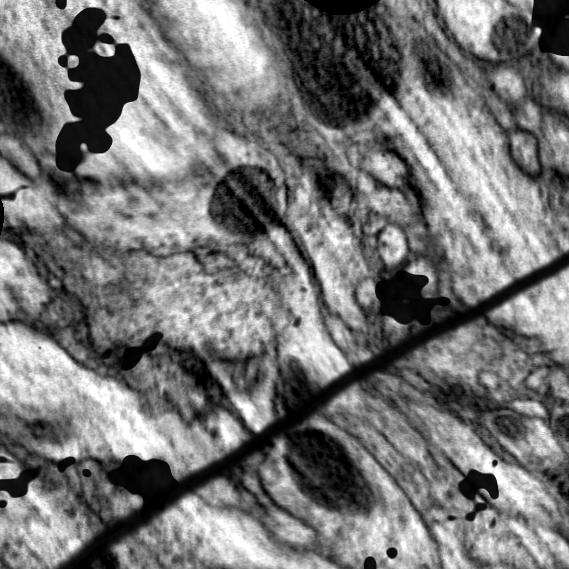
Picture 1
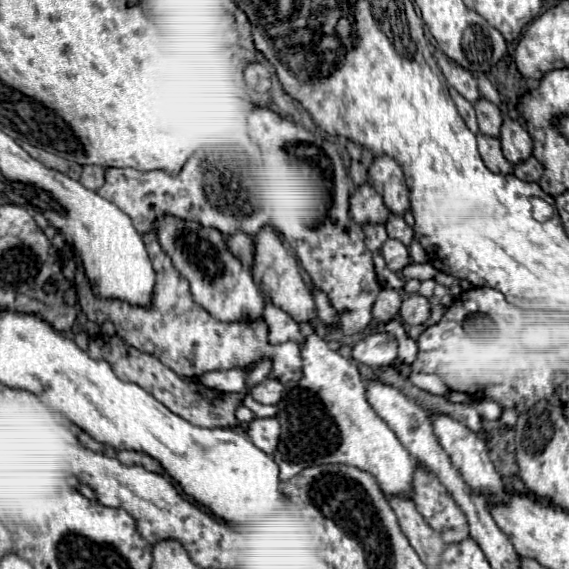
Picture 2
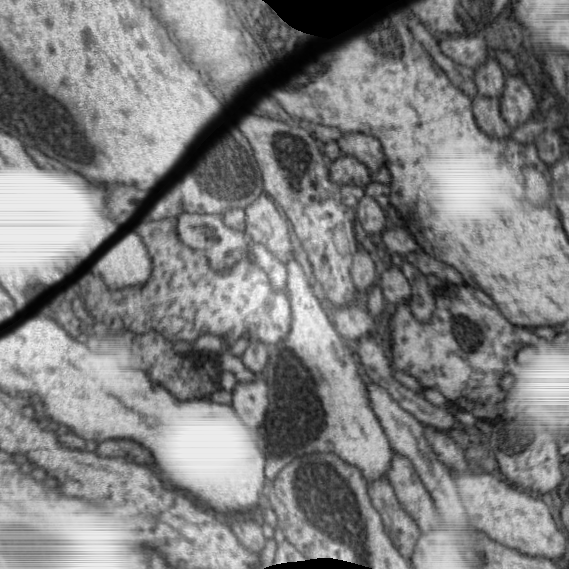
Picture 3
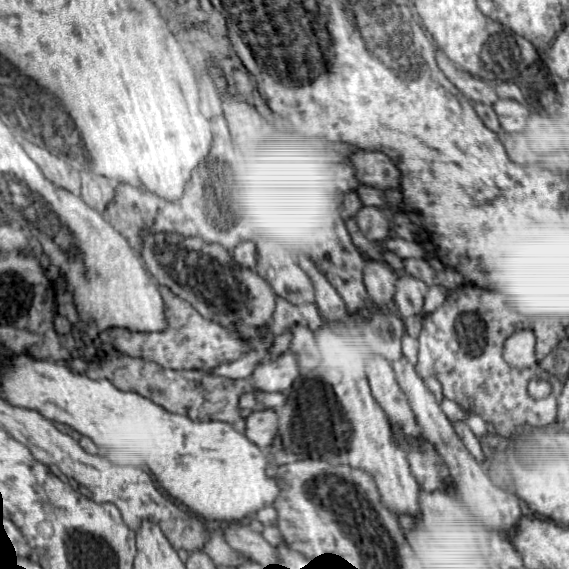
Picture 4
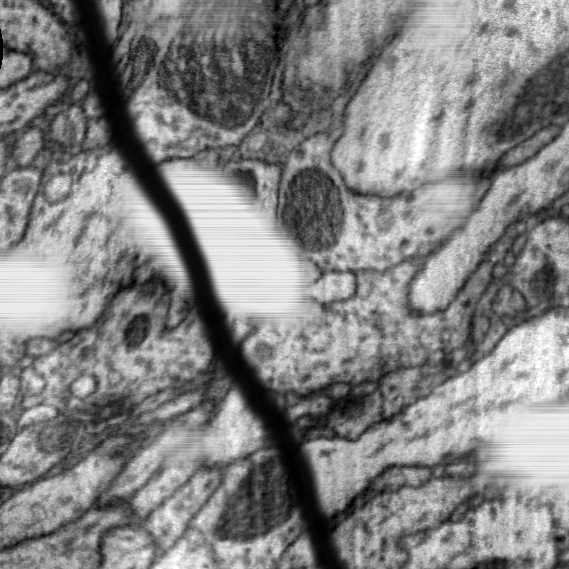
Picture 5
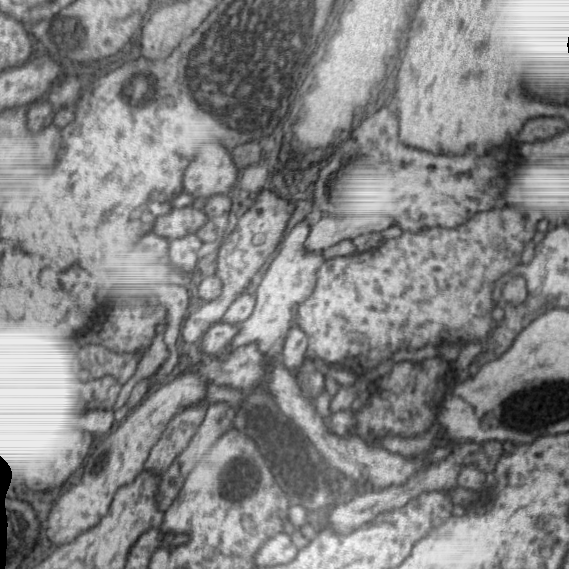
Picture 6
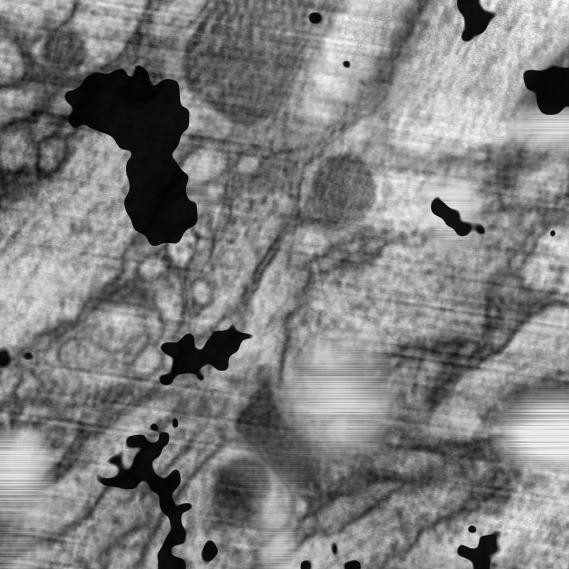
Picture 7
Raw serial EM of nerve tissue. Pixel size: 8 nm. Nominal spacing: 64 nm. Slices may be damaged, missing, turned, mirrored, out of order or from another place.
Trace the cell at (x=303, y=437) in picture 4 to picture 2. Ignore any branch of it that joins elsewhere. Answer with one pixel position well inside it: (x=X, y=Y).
(x=325, y=425)

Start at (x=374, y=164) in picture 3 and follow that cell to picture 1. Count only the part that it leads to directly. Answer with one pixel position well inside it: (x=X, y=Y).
(x=390, y=170)

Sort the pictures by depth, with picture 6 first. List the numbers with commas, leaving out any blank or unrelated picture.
6, 7, 1, 5, 3, 2, 4

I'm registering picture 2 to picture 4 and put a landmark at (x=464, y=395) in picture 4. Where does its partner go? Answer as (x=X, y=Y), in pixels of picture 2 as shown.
(x=479, y=382)

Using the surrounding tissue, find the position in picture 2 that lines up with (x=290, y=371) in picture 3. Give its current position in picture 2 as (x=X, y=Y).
(x=299, y=401)

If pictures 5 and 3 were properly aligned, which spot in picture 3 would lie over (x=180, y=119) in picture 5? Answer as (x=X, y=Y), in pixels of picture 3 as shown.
(x=341, y=88)

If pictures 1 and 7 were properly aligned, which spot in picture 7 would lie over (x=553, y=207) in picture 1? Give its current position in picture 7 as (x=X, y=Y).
(x=26, y=194)

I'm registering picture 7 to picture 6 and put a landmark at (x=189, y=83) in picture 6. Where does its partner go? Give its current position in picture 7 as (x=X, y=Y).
(x=187, y=74)

